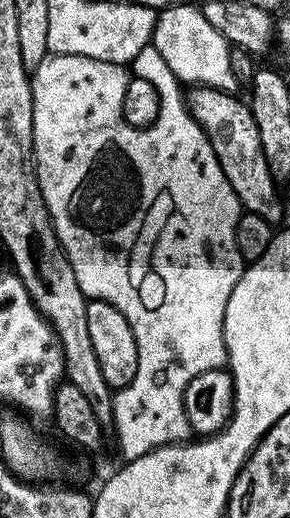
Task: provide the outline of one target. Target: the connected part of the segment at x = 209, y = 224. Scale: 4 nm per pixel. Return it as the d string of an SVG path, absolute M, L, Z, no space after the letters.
M49 54L47 58L42 60L42 64L38 64L38 68L31 71L32 79L32 103L34 104L34 152L36 153L36 175L38 176L38 184L40 191L44 197L44 203L48 209L48 215L52 217L52 223L56 229L56 235L60 241L60 247L64 250L64 254L70 260L70 264L74 268L74 276L78 279L78 288L82 288L84 297L89 300L99 300L106 304L114 304L114 308L118 308L118 312L122 312L122 316L126 316L126 324L130 324L130 328L134 332L134 340L138 344L138 372L134 372L134 380L130 380L130 384L126 384L126 388L115 391L112 399L112 421L114 423L114 431L120 437L120 450L125 454L125 459L141 458L146 456L151 450L157 450L160 446L170 446L174 442L189 441L192 429L186 420L186 412L184 411L184 393L186 392L186 384L190 384L190 380L194 380L194 376L198 376L207 370L219 370L227 363L228 353L224 347L224 317L226 316L226 300L230 300L230 292L234 292L234 284L238 284L238 280L244 274L246 265L244 257L238 252L236 247L236 229L238 228L238 220L242 213L242 207L238 196L234 196L234 188L230 188L230 180L226 180L226 172L222 172L222 168L218 164L218 156L214 152L214 148L210 144L210 140L206 136L206 132L201 128L192 114L186 108L180 110L161 109L155 126L145 126L137 128L132 126L124 118L122 112L122 100L124 99L124 87L128 85L130 77L129 71L126 72L124 66L119 66L113 62L106 60L90 60L90 56L66 56L65 54Z

